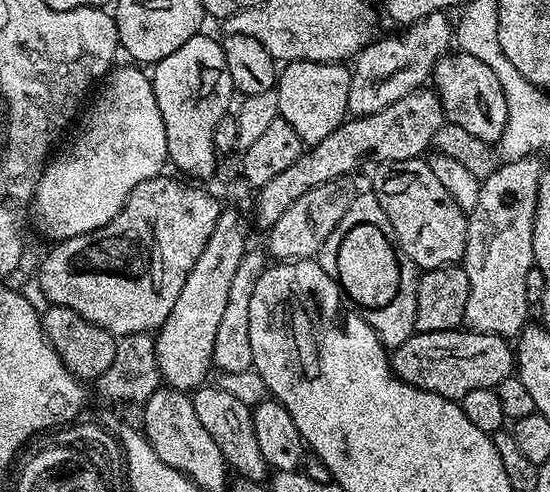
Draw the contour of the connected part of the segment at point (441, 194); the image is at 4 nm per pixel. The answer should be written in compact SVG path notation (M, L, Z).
M419 157L383 166L378 184L372 187L390 222L393 238L420 269L431 271L437 267L458 265L466 258L467 212L452 201L452 193L444 189L440 177L432 173L429 162Z

